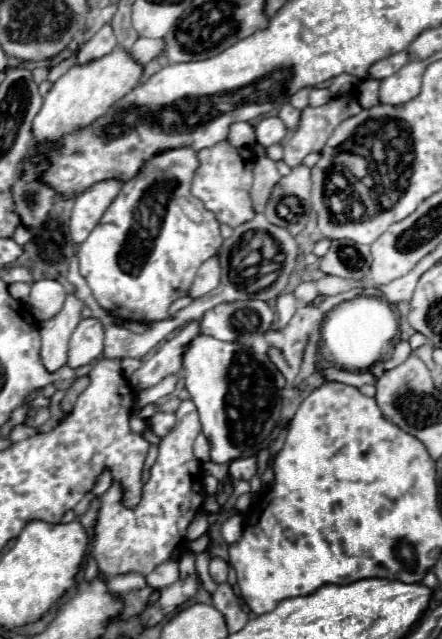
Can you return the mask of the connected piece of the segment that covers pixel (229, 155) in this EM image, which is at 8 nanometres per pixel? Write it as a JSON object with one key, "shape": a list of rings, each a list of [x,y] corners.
{"shape":[[[223,141],[223,143],[217,143],[215,147],[199,151],[197,159],[199,159],[199,167],[193,175],[191,193],[195,197],[199,197],[209,211],[215,213],[219,223],[227,223],[231,227],[237,227],[239,223],[251,221],[255,217],[255,211],[251,207],[251,199],[239,197],[239,173],[243,173],[243,167],[247,161],[247,155],[243,153],[243,149],[239,151],[229,141]]]}

